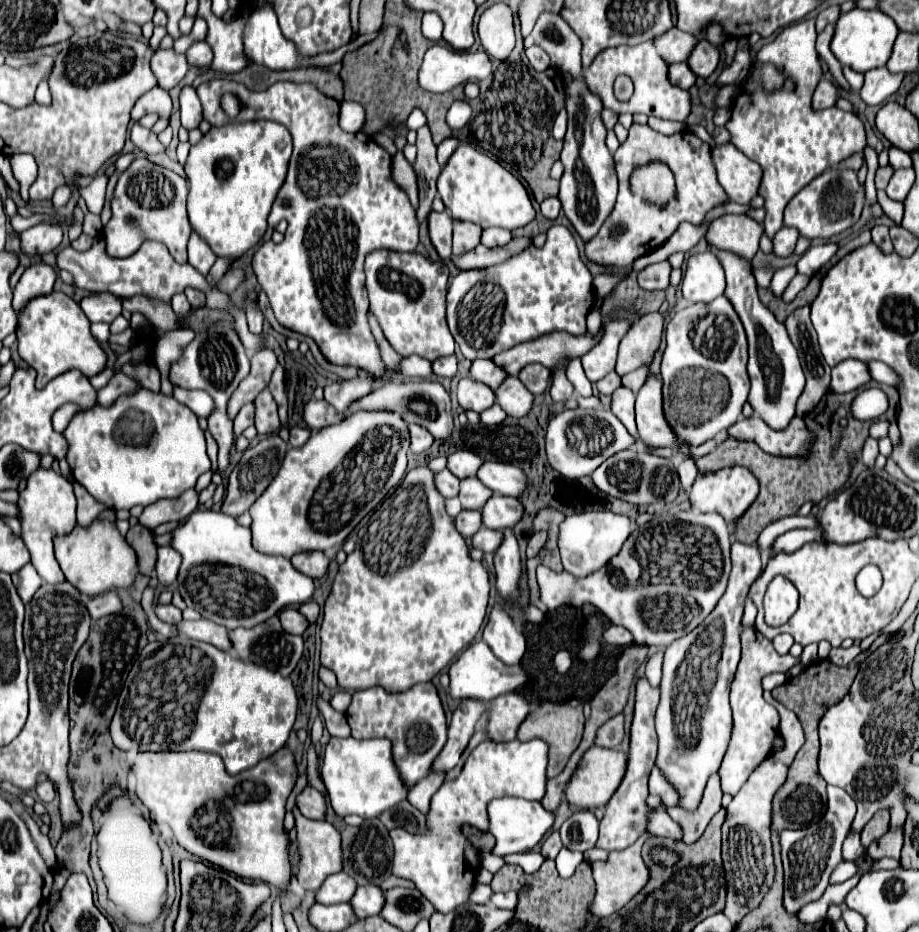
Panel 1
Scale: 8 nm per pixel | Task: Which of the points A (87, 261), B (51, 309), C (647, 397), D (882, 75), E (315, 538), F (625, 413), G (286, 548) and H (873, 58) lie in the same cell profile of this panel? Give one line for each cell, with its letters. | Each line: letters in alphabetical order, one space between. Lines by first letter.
A
B
C
D
E G
F
H

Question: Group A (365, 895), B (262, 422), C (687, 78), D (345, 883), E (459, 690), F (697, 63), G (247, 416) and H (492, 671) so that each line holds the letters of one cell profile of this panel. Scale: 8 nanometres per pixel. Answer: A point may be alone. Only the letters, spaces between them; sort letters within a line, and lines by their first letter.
A
B
C
D
E H
F
G

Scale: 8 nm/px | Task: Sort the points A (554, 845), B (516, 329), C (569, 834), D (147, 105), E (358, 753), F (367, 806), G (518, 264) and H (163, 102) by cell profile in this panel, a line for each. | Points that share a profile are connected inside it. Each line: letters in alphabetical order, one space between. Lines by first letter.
A
B G
C
D H
E F

